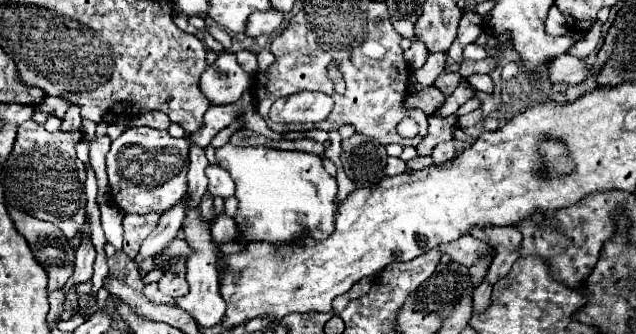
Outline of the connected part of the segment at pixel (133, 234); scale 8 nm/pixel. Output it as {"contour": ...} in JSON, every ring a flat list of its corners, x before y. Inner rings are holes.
{"contour":[[129,213,123,217,123,231,125,231,125,239,123,239,123,251,127,253,127,257,137,257,141,241,155,229,155,225,159,223,159,215,155,213,147,213,147,215,135,215]]}

